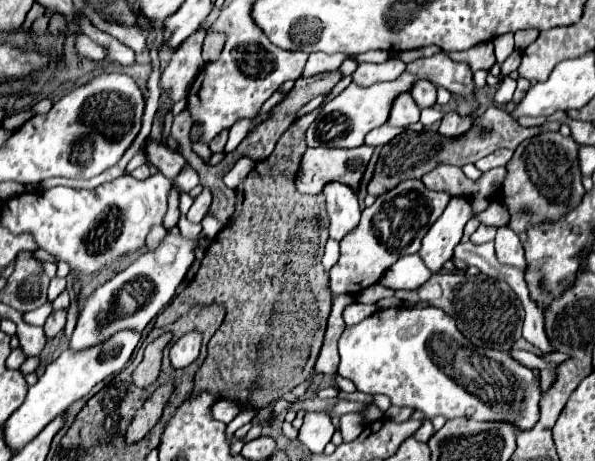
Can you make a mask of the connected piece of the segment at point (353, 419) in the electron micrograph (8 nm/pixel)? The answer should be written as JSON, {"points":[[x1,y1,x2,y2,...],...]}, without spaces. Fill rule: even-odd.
{"points":[[347,413,341,417,343,423,343,441,349,443,353,439,357,439,361,435,361,431,365,429,365,419,357,413]]}

